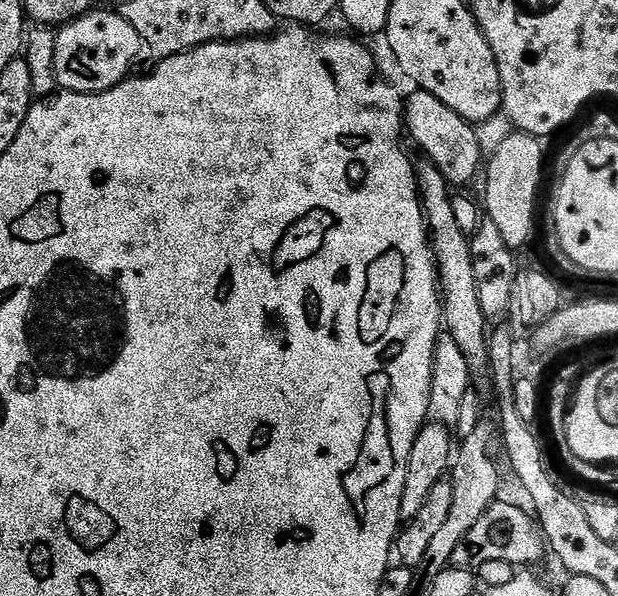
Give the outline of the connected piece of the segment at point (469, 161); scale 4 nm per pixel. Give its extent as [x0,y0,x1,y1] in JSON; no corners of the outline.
[406,90,482,185]

